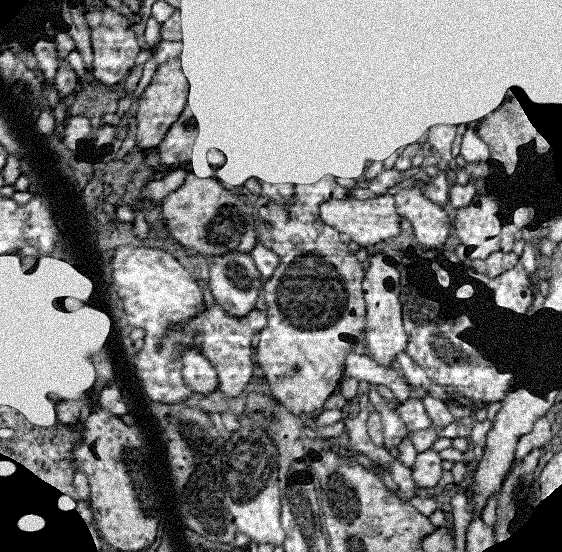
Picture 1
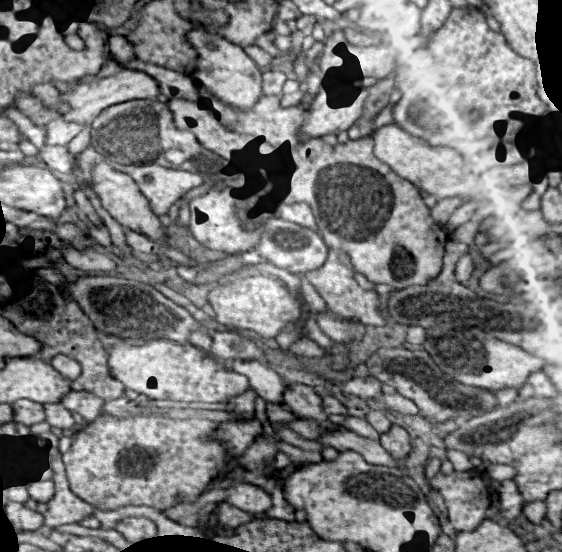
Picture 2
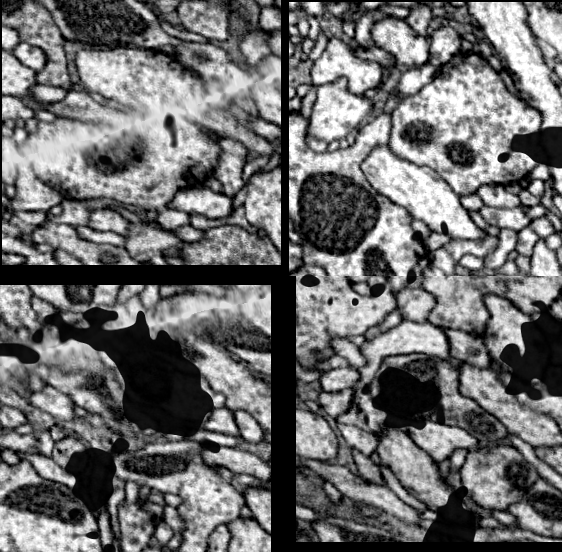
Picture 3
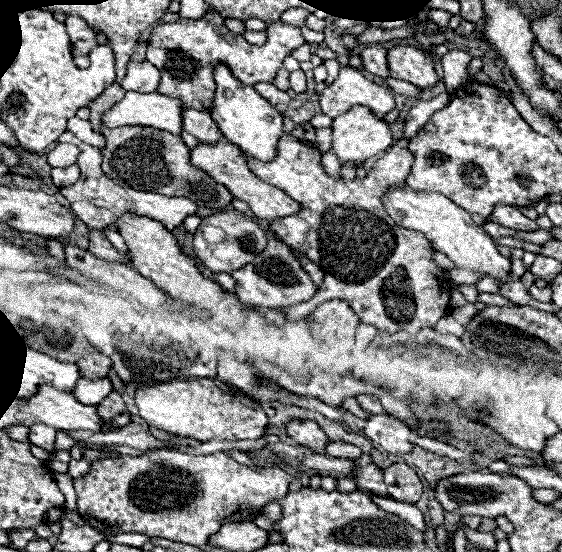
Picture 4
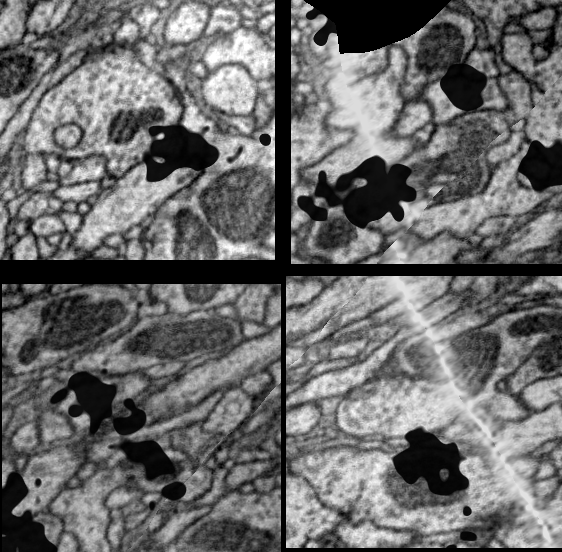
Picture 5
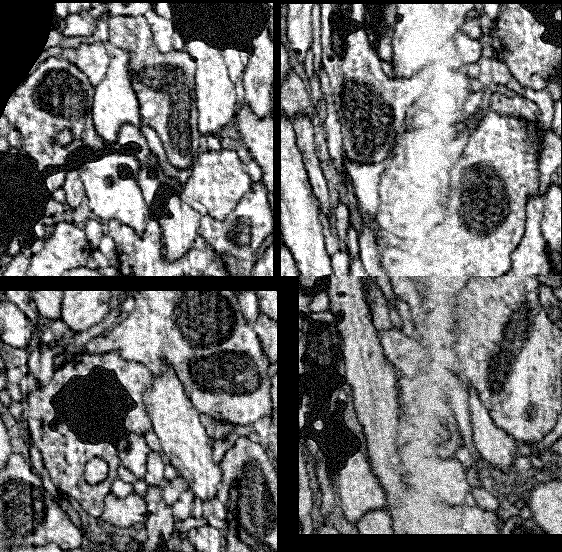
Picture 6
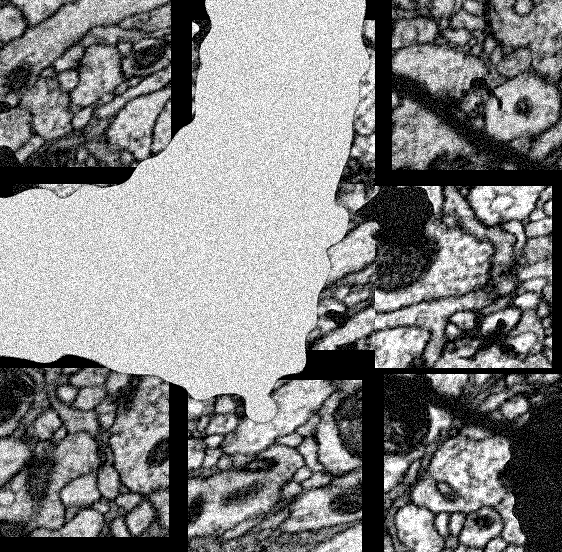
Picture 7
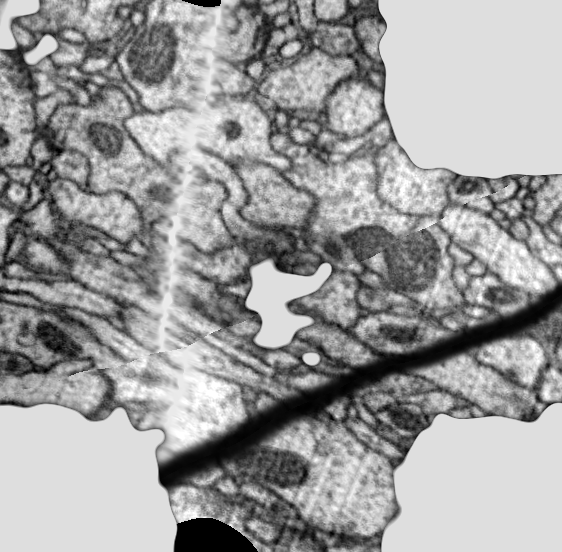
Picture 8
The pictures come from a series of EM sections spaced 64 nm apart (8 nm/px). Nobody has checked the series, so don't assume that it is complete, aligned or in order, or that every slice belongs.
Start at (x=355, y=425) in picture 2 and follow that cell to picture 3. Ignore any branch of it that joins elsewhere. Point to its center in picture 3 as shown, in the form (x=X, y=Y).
(x=45, y=443)

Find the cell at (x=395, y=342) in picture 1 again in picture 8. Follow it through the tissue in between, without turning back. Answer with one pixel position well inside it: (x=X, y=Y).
(x=509, y=260)

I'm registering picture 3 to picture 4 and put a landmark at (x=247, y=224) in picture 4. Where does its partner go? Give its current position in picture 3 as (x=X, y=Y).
(x=517, y=453)

